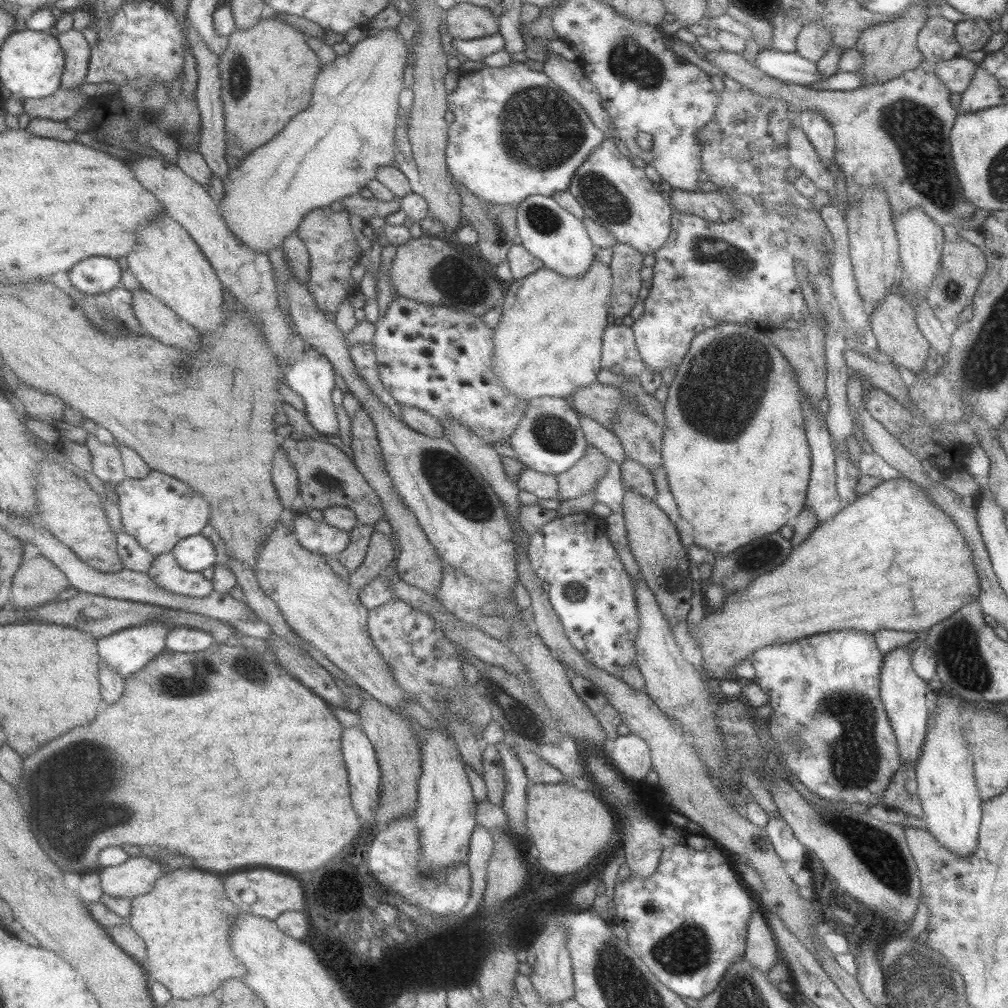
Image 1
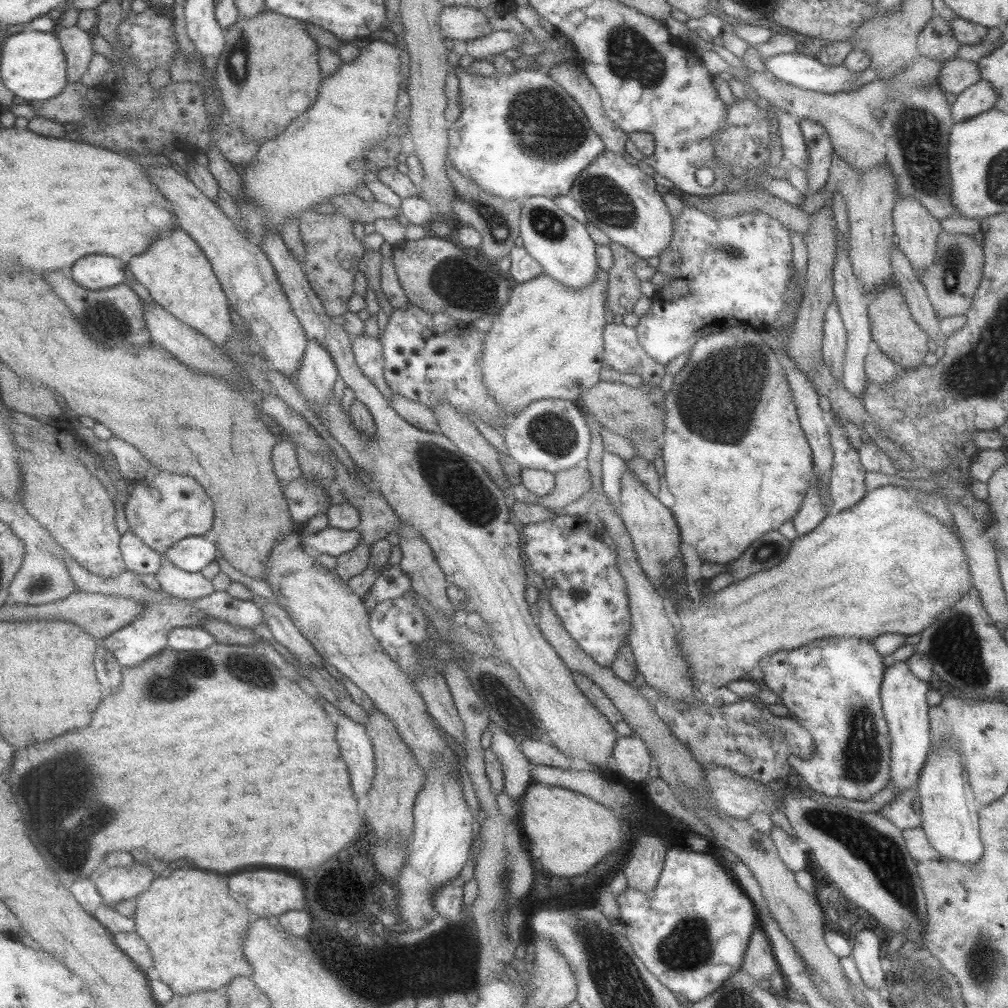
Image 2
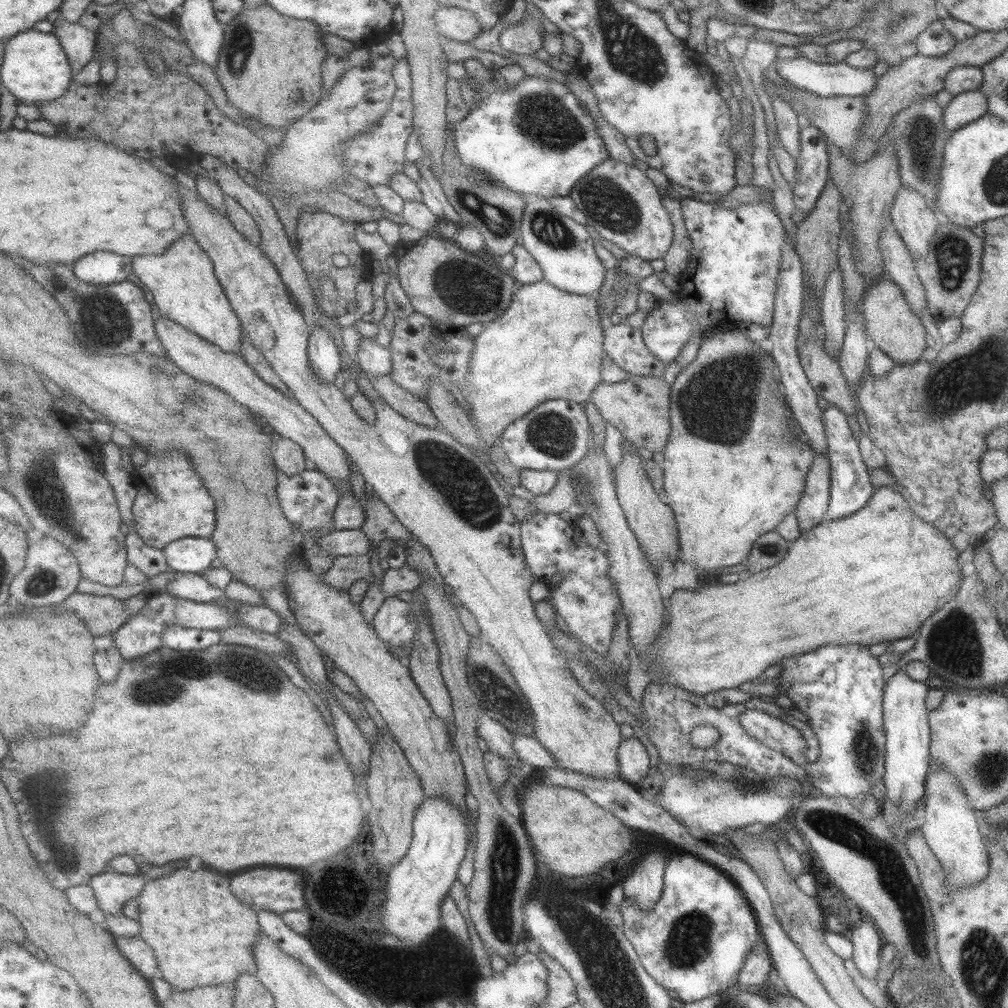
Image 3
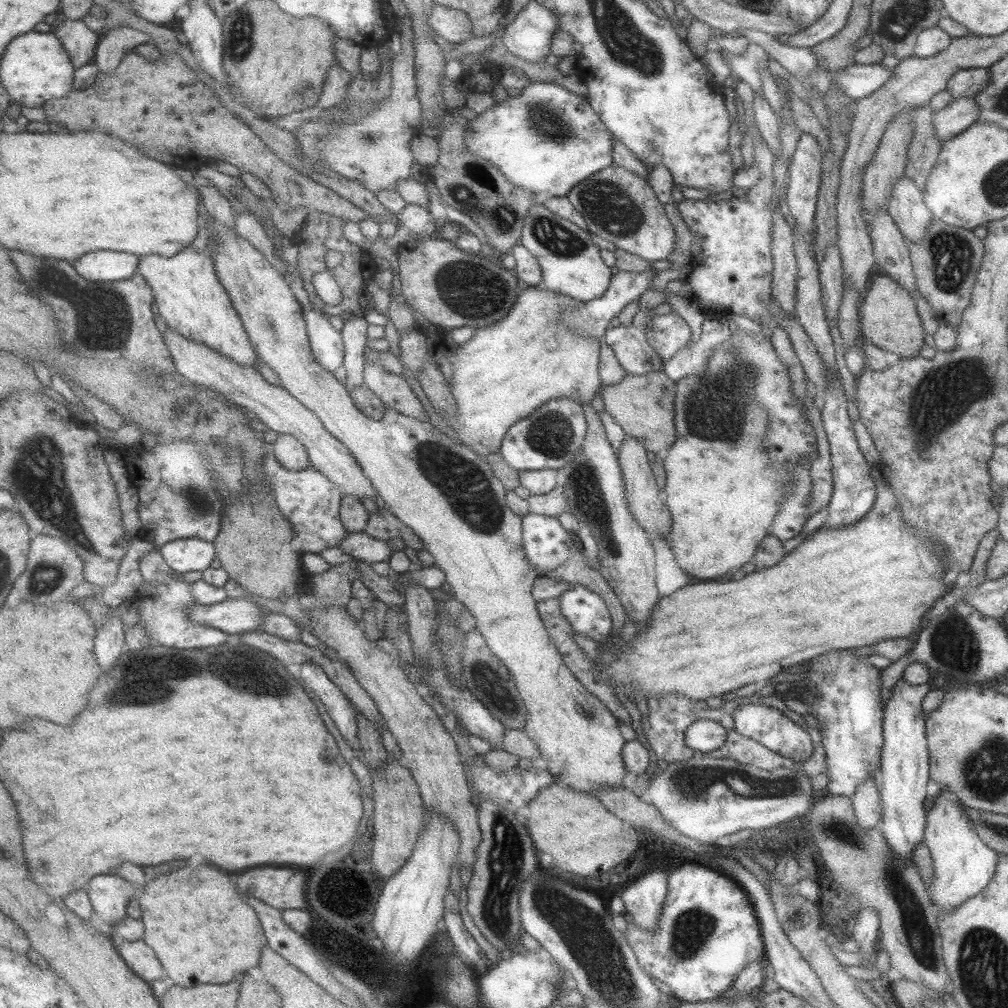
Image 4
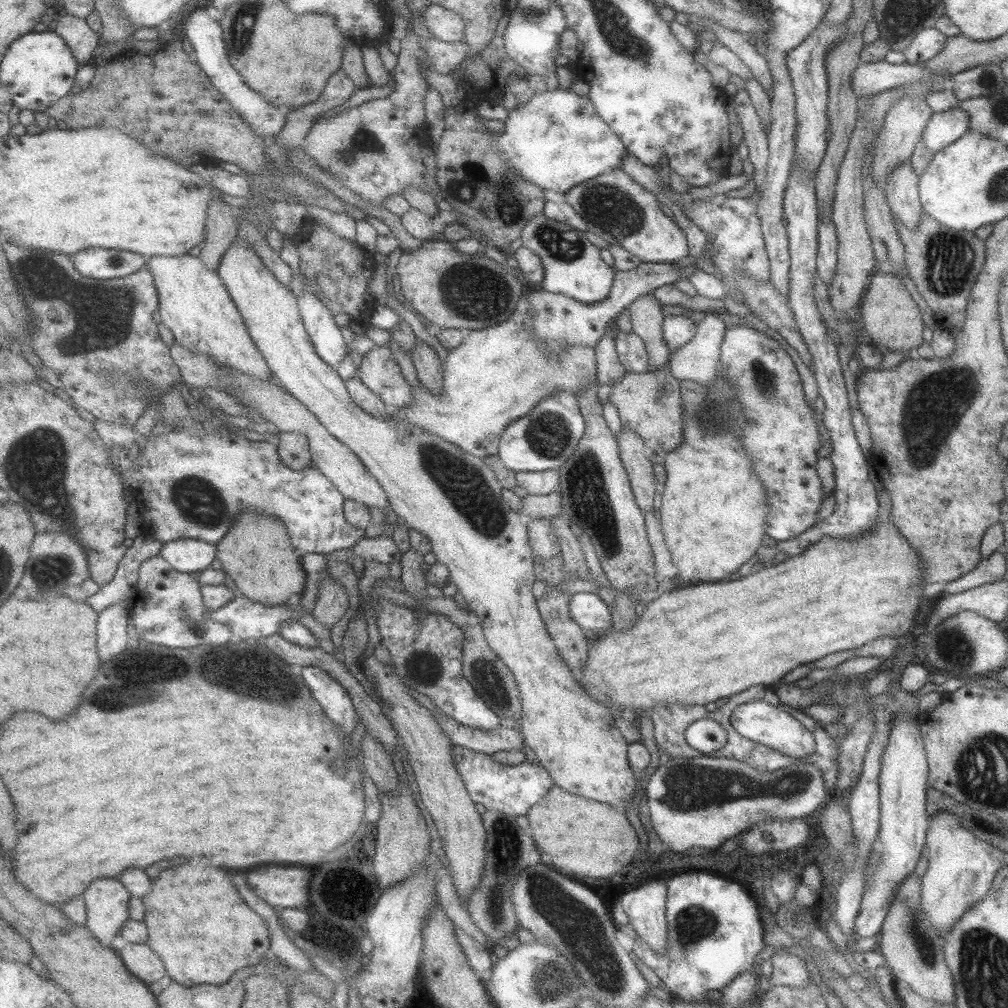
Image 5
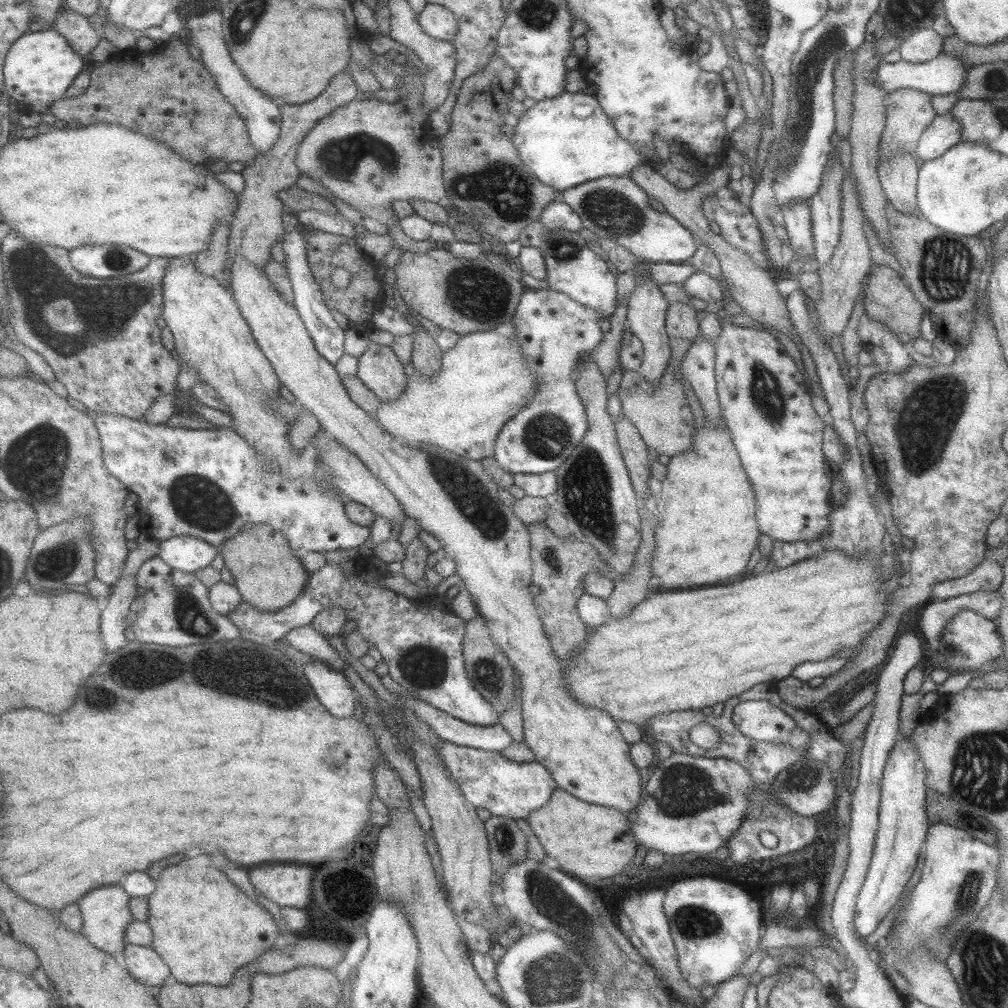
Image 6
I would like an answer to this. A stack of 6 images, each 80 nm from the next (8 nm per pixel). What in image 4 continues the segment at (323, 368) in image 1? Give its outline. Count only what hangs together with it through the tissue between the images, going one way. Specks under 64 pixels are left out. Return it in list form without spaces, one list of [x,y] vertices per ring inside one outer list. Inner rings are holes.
[[[315,306],[304,313],[315,358],[327,371],[335,373],[337,368],[344,366],[345,341],[342,332],[335,330],[323,316],[325,312],[315,309]]]

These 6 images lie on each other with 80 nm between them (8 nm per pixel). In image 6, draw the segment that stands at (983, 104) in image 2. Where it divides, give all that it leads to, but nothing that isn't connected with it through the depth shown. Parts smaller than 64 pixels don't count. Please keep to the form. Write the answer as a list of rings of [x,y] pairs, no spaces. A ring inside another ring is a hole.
[[[949,113],[935,115],[929,126],[921,133],[916,144],[916,154],[925,161],[937,158],[960,141],[960,124]]]

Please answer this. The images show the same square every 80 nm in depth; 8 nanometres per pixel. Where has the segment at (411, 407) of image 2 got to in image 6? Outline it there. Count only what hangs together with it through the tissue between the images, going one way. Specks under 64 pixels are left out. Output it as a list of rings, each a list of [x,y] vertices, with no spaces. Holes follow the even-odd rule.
[[[375,340],[358,362],[357,377],[367,385],[382,402],[399,400],[408,389],[404,363],[392,346],[381,346]]]

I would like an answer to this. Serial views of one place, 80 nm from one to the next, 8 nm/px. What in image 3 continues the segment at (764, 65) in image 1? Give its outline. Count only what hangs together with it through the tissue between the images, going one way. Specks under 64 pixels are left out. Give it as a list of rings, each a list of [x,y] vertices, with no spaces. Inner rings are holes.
[[[805,57],[775,59],[775,70],[783,80],[798,89],[803,89],[817,96],[857,96],[869,94],[876,86],[872,68],[853,68],[841,60],[838,63],[820,63],[807,60]]]

